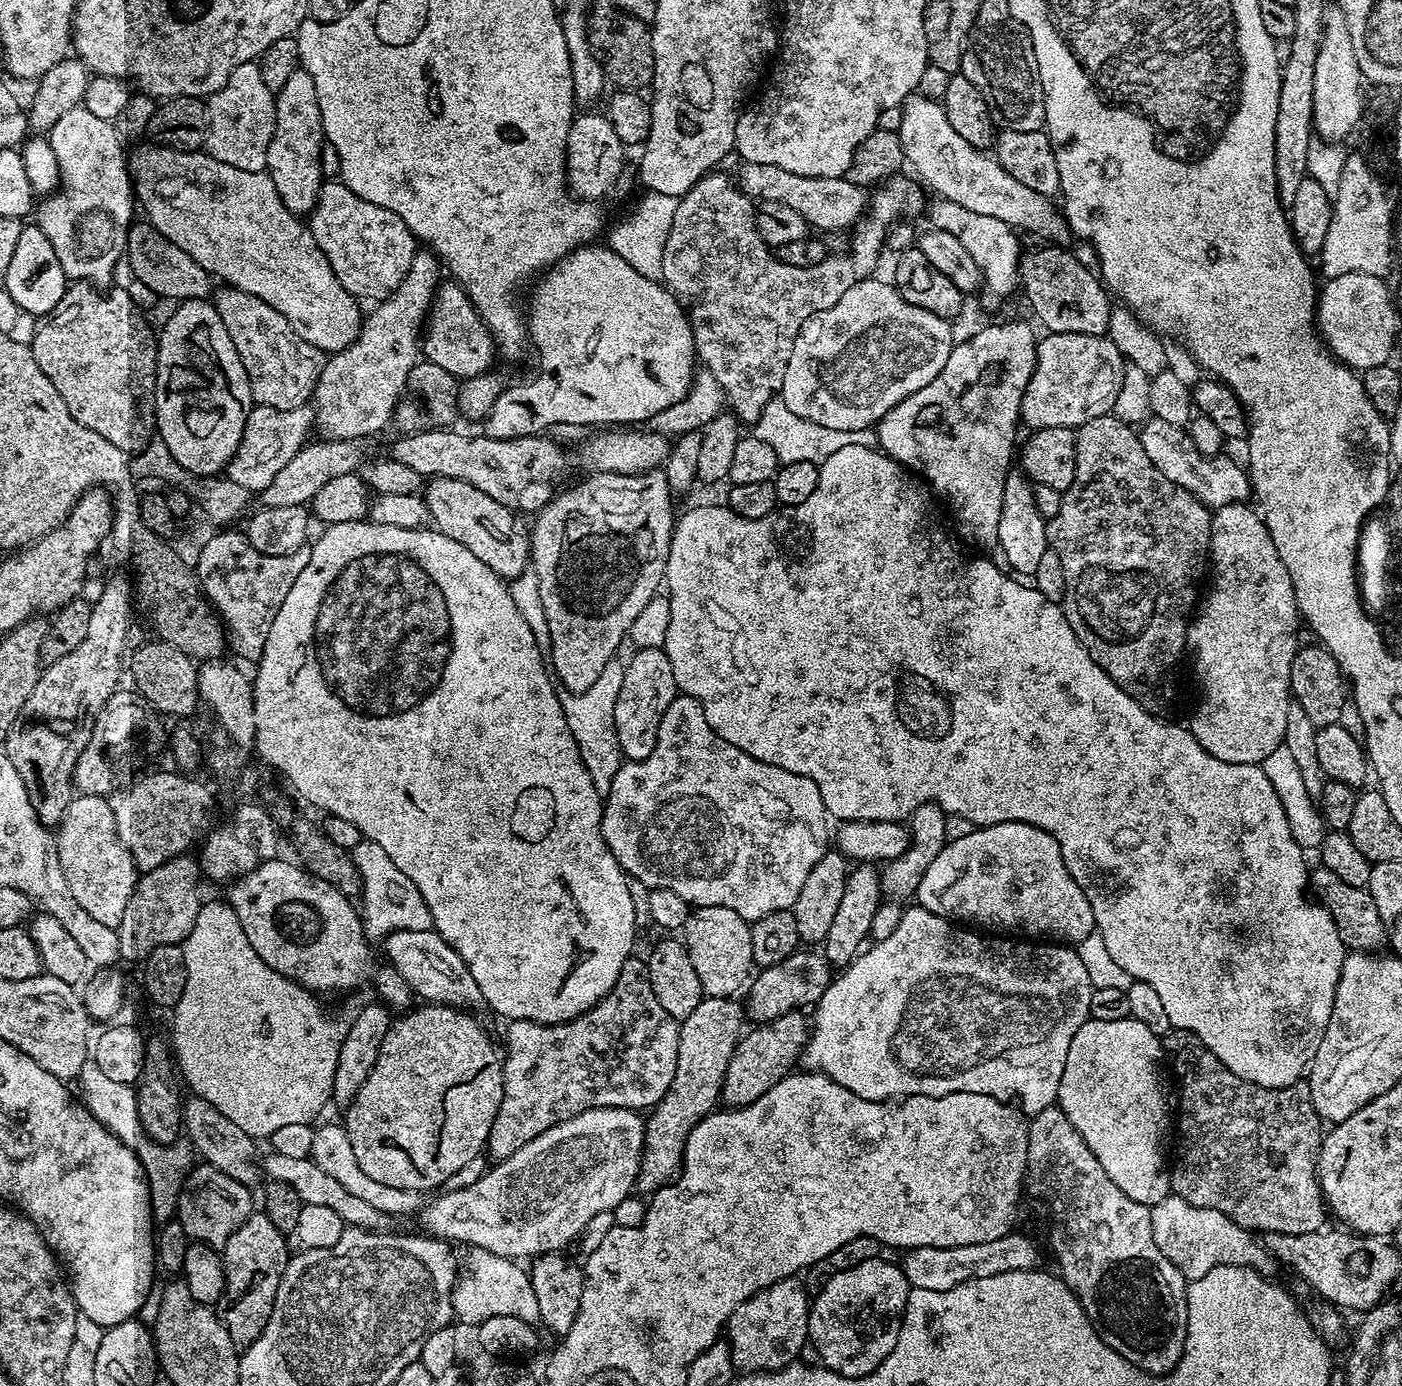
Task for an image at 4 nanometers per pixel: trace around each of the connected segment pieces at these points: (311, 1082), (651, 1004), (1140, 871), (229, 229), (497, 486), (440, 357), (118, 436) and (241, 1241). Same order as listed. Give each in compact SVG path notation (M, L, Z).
M208 902L201 903L200 913L197 916L196 925L190 930L190 934L182 944L184 949L184 957L186 958L186 966L188 967L188 977L186 978L186 990L182 994L182 998L176 1003L174 1009L174 1015L176 1017L172 1020L172 1034L176 1038L176 1044L174 1040L174 1056L178 1061L179 1071L182 1073L184 1071L184 1076L188 1079L188 1084L192 1087L191 1091L202 1097L206 1102L210 1102L214 1107L218 1109L222 1114L226 1114L230 1118L230 1122L234 1122L234 1126L238 1126L246 1134L250 1134L253 1138L268 1138L274 1132L274 1130L281 1129L285 1125L297 1125L299 1123L309 1124L313 1123L313 1119L324 1107L329 1107L332 1098L332 1087L334 1086L334 1070L338 1066L338 1050L342 1046L344 1041L344 1036L348 1033L349 1021L345 1020L335 1020L332 1016L327 1016L324 1013L324 1008L320 1005L321 997L319 995L313 994L304 988L303 985L296 983L294 980L289 980L288 977L284 976L281 972L275 972L270 966L266 966L264 959L258 955L254 950L254 946L248 940L248 936L245 934L242 926L240 925L240 920L236 917L236 913L232 911L231 907L227 903L221 902L221 904L208 904Z
M636 959L624 963L616 985L594 1007L565 1024L532 1024L529 1020L512 1020L508 1024L508 1056L506 1052L502 1060L502 1106L494 1114L486 1145L493 1161L510 1158L526 1142L534 1142L538 1134L546 1134L546 1130L591 1108L651 1110L666 1094L670 1082L674 1082L674 1066L678 1066L680 1025L654 998L647 963Z
M855 444L842 446L842 450L830 454L830 458L822 461L818 474L818 486L814 486L814 494L810 494L806 502L796 504L793 508L780 506L776 511L766 514L766 518L757 520L742 518L730 511L723 503L704 504L701 508L692 508L689 512L682 513L681 516L679 513L672 530L670 554L664 567L664 584L669 600L670 616L662 645L670 660L670 666L674 670L674 681L677 682L679 691L700 703L706 714L706 722L710 722L710 730L714 730L718 738L730 742L730 746L738 746L738 750L750 754L750 758L758 758L758 762L770 762L770 766L778 766L782 770L790 770L790 774L810 778L810 782L818 786L822 794L825 813L833 821L904 822L924 804L936 804L947 815L970 818L973 826L1022 822L1046 830L1058 842L1062 850L1062 862L1066 862L1066 870L1070 870L1070 878L1074 878L1074 882L1082 886L1082 894L1086 894L1090 902L1090 910L1094 910L1096 931L1102 934L1102 942L1106 942L1114 962L1118 962L1118 966L1122 966L1122 970L1126 970L1126 974L1130 974L1133 981L1141 980L1154 986L1155 992L1163 1003L1163 1009L1166 1010L1171 1027L1193 1032L1230 1071L1238 1074L1238 1078L1246 1082L1254 1082L1258 1086L1267 1088L1293 1087L1299 1081L1296 1079L1299 1076L1301 1079L1305 1075L1306 1069L1311 1065L1314 1054L1322 1042L1322 1034L1326 1034L1326 1026L1330 1026L1330 1014L1334 1010L1334 994L1338 990L1346 949L1338 934L1338 926L1334 926L1332 915L1325 910L1323 904L1310 898L1310 864L1304 861L1305 849L1300 848L1298 842L1294 842L1294 834L1290 834L1290 822L1286 822L1286 810L1282 810L1282 802L1278 802L1278 794L1274 794L1274 786L1270 786L1270 778L1266 778L1261 765L1235 764L1214 758L1214 754L1205 750L1185 725L1183 728L1180 724L1167 724L1167 719L1157 718L1142 706L1138 706L1138 702L1134 702L1130 694L1123 692L1105 674L1102 666L1098 666L1094 658L1090 658L1082 642L1078 642L1074 630L1070 630L1070 622L1065 618L1063 607L1057 601L1047 600L1034 586L1028 585L1027 588L1024 585L1027 583L1021 582L1015 575L999 571L988 558L971 560L970 557L963 556L948 541L948 536L944 533L943 526L936 521L936 512L928 501L929 493L925 491L922 484L920 489L919 483L921 484L921 481L909 469L881 452L879 447Z
M161 146L149 147L131 153L130 175L135 199L139 207L140 204L144 207L147 223L155 231L184 250L213 277L221 276L225 285L254 294L262 302L274 306L274 310L292 324L298 338L310 346L331 354L354 343L362 327L361 305L345 290L342 282L338 282L311 227L301 217L286 210L267 171L238 170L238 166L226 166L226 162L218 162L218 158L204 150L180 152Z
M438 426L403 435L393 444L389 455L391 459L414 468L418 474L425 477L452 477L470 482L484 494L489 494L496 502L520 512L522 510L531 511L530 513L538 512L554 498L559 489L558 484L566 474L566 456L558 445L546 439L548 437L522 436L510 440L494 439L487 434L470 436L452 430L454 429Z
M441 283L426 321L422 352L427 363L442 366L442 370L457 378L481 376L492 368L491 364L495 362L496 352L498 353L496 339L492 337L492 332L472 299L459 284Z
M76 286L73 287L71 290L64 293L64 297L62 298L62 302L58 302L58 306L53 310L53 312L48 313L47 316L43 317L39 321L40 324L36 328L36 333L33 334L32 340L30 339L30 347L32 353L34 354L34 362L38 362L38 366L42 366L42 374L46 374L46 378L50 378L50 382L54 382L54 390L58 390L58 394L62 394L62 402L66 402L66 410L70 410L70 414L74 414L74 418L78 418L78 422L82 422L82 426L86 426L86 430L94 430L94 434L98 434L102 438L106 438L106 442L114 442L114 446L118 446L124 452L129 454L139 454L143 452L150 443L150 436L148 436L148 428L150 432L150 425L153 423L154 416L154 397L156 394L156 363L158 362L158 346L156 345L156 341L158 339L157 333L154 331L152 332L152 328L150 325L144 321L145 313L142 309L133 302L128 294L126 294L126 290L122 290L121 288L112 286L109 287L107 290L101 291L104 292L99 296L99 291L93 290L91 287L88 286Z
M256 1210L230 1234L228 1241L222 1247L224 1293L220 1295L218 1301L218 1315L237 1349L243 1350L251 1346L262 1334L266 1322L270 1322L270 1314L274 1310L274 1298L278 1298L278 1286L282 1282L282 1276L290 1259L288 1240L286 1233L271 1221L264 1210Z

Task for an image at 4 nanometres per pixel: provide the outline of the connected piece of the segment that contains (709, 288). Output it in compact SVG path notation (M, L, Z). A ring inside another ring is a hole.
M720 170L713 171L711 174L703 176L697 184L689 190L685 196L679 197L680 205L678 210L674 210L674 226L670 226L670 238L666 238L666 250L662 254L662 274L664 275L663 283L669 292L675 296L681 308L688 314L688 324L692 327L694 334L694 342L696 343L696 354L699 363L703 367L708 368L714 374L714 378L720 383L724 389L724 395L730 401L731 407L734 409L734 415L741 425L751 426L756 423L756 419L762 414L762 410L766 410L766 406L770 401L777 399L780 395L780 387L782 386L782 378L786 374L786 362L790 362L790 353L794 350L794 338L798 334L798 330L812 316L816 316L822 310L830 310L830 306L834 306L834 302L838 302L838 298L842 298L842 294L846 294L846 290L850 290L850 286L854 286L858 282L869 279L873 275L872 272L876 268L876 259L880 256L880 251L884 252L886 245L885 240L892 225L903 221L905 218L914 218L925 211L924 204L925 189L911 175L897 174L889 177L875 189L876 193L871 193L870 199L866 204L866 213L868 216L861 215L855 221L854 227L851 229L852 245L848 248L845 256L835 256L829 254L825 256L822 262L818 262L818 266L810 266L809 268L799 268L798 266L790 266L783 264L782 261L776 259L773 249L762 242L762 238L756 229L756 221L753 213L750 211L749 197L740 191L739 187L728 176L723 176Z

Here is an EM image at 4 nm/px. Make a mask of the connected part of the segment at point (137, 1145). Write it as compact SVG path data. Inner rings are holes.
M90 1058L83 1066L78 1077L78 1085L84 1091L83 1103L92 1111L94 1116L111 1129L115 1136L123 1144L131 1148L144 1165L147 1173L148 1188L152 1191L152 1215L157 1221L167 1222L173 1219L177 1211L178 1185L182 1176L179 1172L189 1167L188 1156L184 1152L175 1152L172 1146L157 1144L155 1140L148 1139L144 1134L144 1127L140 1125L140 1116L136 1113L135 1103L130 1102L130 1088L127 1084L112 1084L102 1070L98 1068L95 1061Z

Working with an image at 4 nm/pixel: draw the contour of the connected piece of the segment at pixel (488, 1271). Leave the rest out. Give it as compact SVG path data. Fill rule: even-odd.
M469 1247L468 1257L463 1257L462 1271L452 1287L452 1315L464 1324L479 1326L495 1315L514 1315L530 1325L540 1319L537 1295L527 1271L519 1268L515 1259L490 1254L490 1250Z

